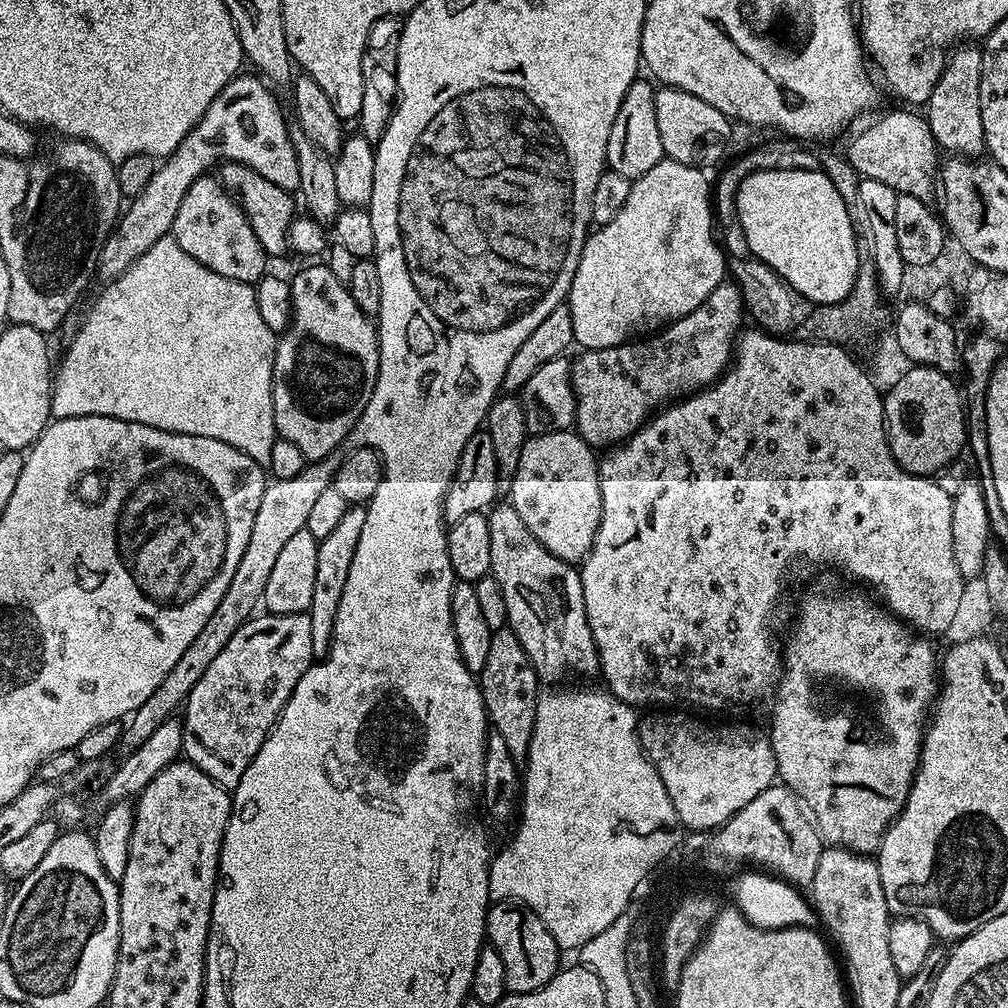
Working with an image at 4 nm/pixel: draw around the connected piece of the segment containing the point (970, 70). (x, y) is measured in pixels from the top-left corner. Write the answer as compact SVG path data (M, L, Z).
M957 47L947 57L942 78L938 78L926 105L926 119L937 145L956 158L980 158L986 152L982 130L983 57L979 47Z

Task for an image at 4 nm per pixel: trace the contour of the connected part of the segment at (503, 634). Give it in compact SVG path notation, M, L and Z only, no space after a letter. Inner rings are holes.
M505 626L492 633L490 654L486 658L486 666L482 666L478 674L478 683L491 727L500 732L502 738L506 738L506 746L510 746L512 757L517 762L523 761L528 755L534 730L536 700L542 691L542 681L537 676L526 650L522 650L522 642L518 642L511 628Z

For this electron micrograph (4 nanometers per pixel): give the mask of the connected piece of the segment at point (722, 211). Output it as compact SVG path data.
M776 138L780 140L768 140L765 144L757 146L753 152L745 154L741 160L736 160L717 180L714 180L714 220L718 225L718 236L722 241L722 247L732 260L743 260L749 255L746 234L742 230L742 222L736 213L736 191L740 184L750 173L762 168L777 168L778 170L810 170L821 171L820 157L816 152L812 153L811 147L805 146L795 138Z

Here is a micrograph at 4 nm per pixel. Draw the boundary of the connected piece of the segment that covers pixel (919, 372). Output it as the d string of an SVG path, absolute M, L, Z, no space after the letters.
M909 366L894 386L884 396L884 426L888 430L888 445L892 456L904 467L905 472L915 476L935 477L957 459L956 455L966 443L966 417L960 392L956 389L953 377L936 368Z

